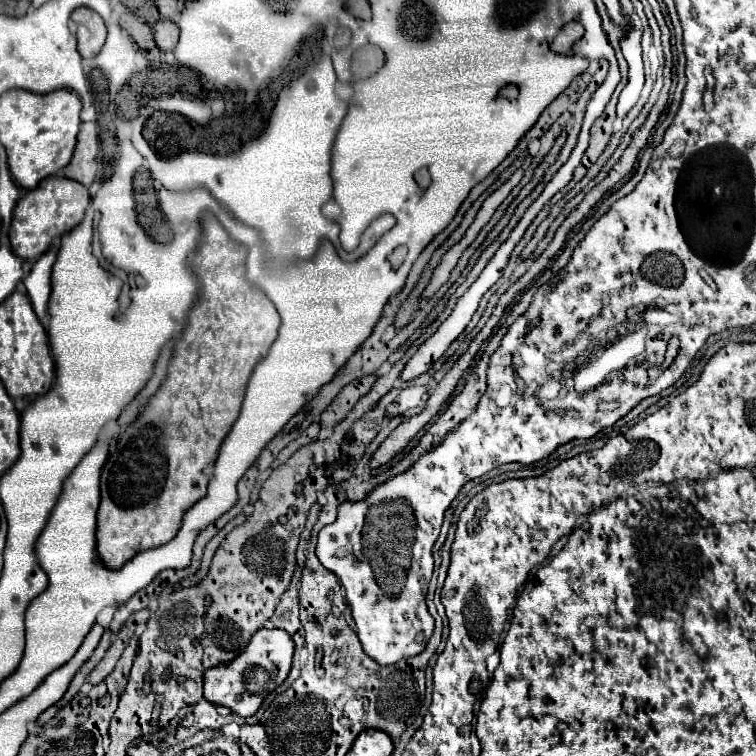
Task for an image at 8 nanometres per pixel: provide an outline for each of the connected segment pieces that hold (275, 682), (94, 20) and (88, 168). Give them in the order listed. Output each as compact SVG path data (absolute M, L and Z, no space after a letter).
M261 628L235 660L231 660L227 666L215 666L205 672L205 700L211 704L227 706L243 718L253 716L261 708L265 696L283 684L291 670L291 660L293 640L283 630Z
M77 8L71 14L71 20L77 24L79 54L83 58L97 56L107 38L107 28L105 28L103 18L89 8Z
M87 122L81 126L79 134L77 134L77 146L75 146L75 154L69 162L69 166L65 168L65 176L69 180L81 182L83 186L91 186L93 178L95 178L95 170L99 164L99 136L97 136L97 122Z

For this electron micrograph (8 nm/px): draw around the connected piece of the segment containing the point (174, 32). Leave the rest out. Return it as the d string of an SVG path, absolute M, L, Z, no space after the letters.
M159 20L153 26L155 32L155 44L161 52L173 52L179 40L179 26L169 22L169 20Z

